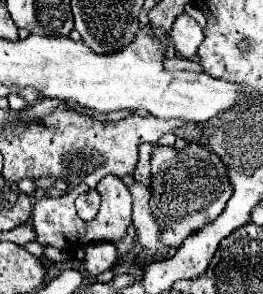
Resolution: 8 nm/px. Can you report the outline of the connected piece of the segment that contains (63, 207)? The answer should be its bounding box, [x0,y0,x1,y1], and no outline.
[32,176,132,254]

